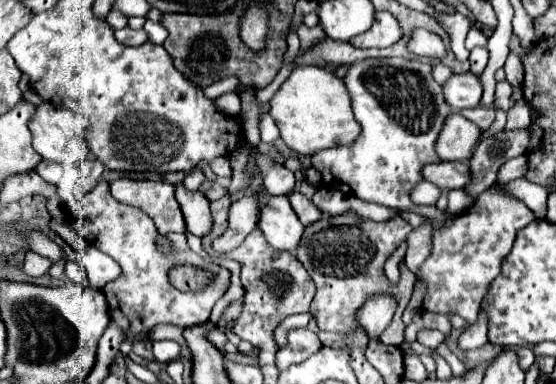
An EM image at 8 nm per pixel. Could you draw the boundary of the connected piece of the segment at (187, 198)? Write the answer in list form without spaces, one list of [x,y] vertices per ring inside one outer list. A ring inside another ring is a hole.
[[[182,183],[176,185],[176,199],[180,203],[180,209],[184,213],[184,221],[188,225],[188,231],[192,231],[198,237],[204,237],[210,227],[212,227],[212,217],[210,217],[210,203],[200,191],[184,191]]]

